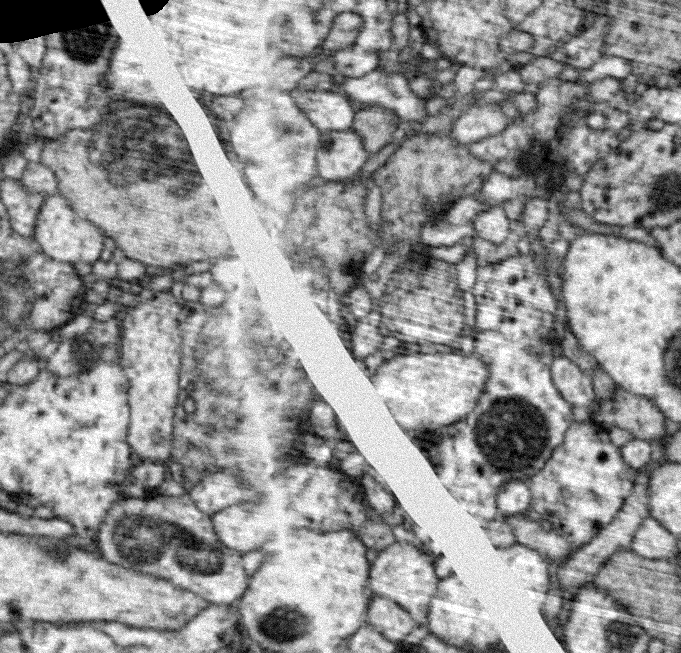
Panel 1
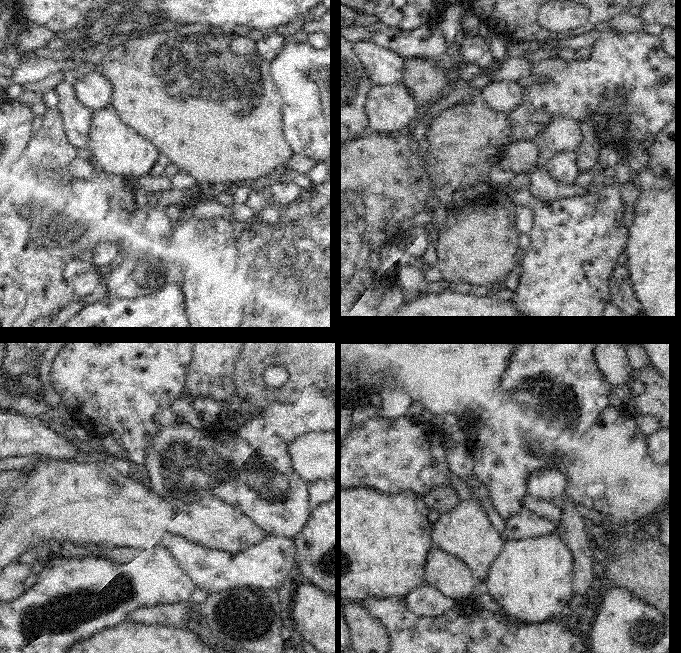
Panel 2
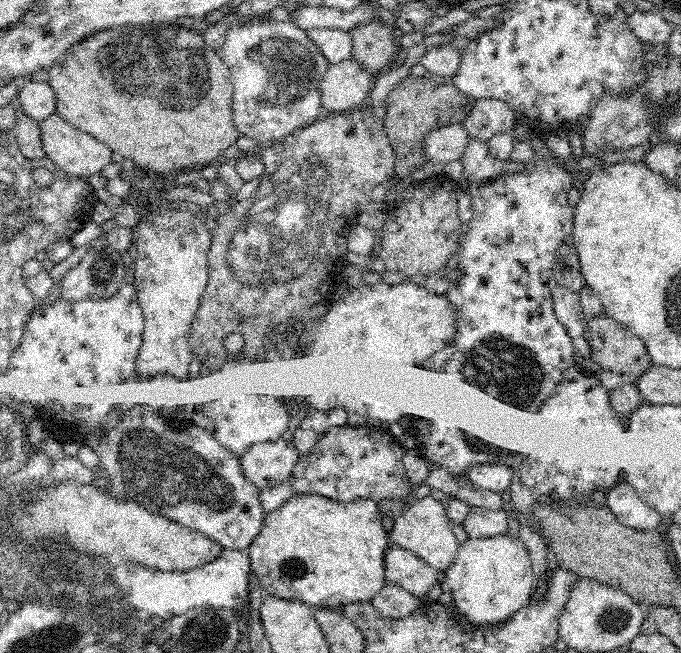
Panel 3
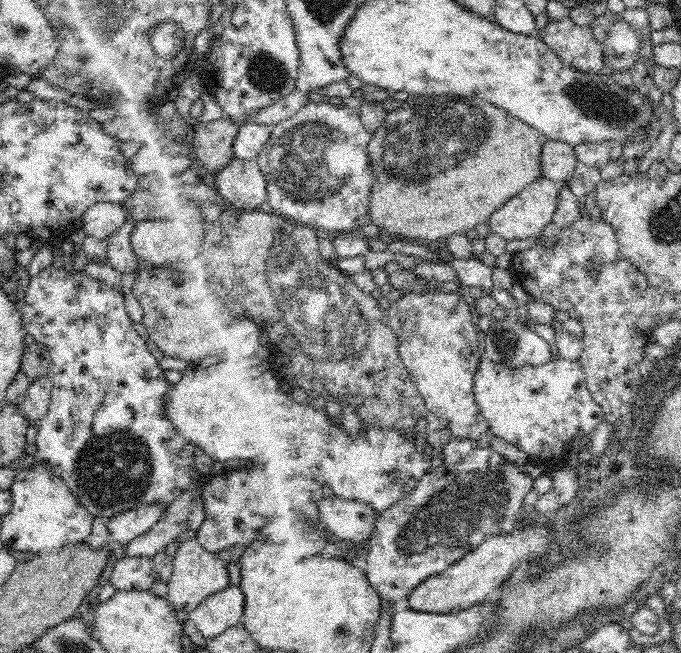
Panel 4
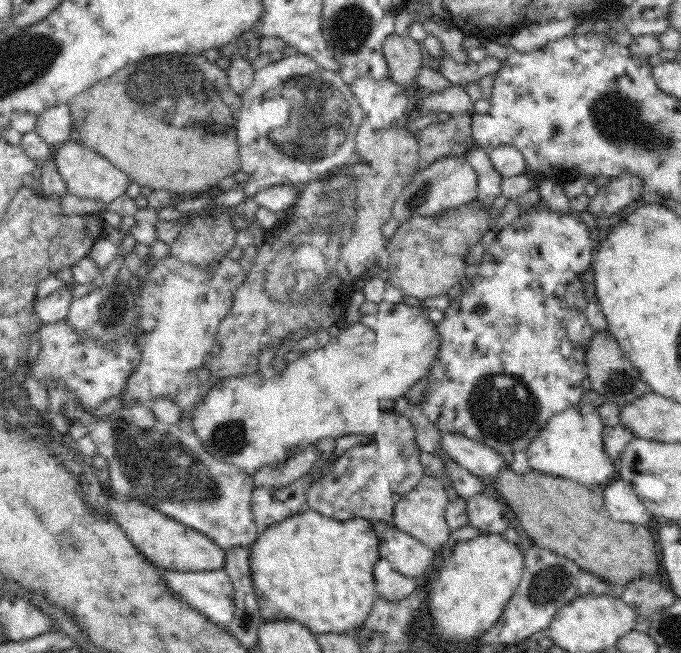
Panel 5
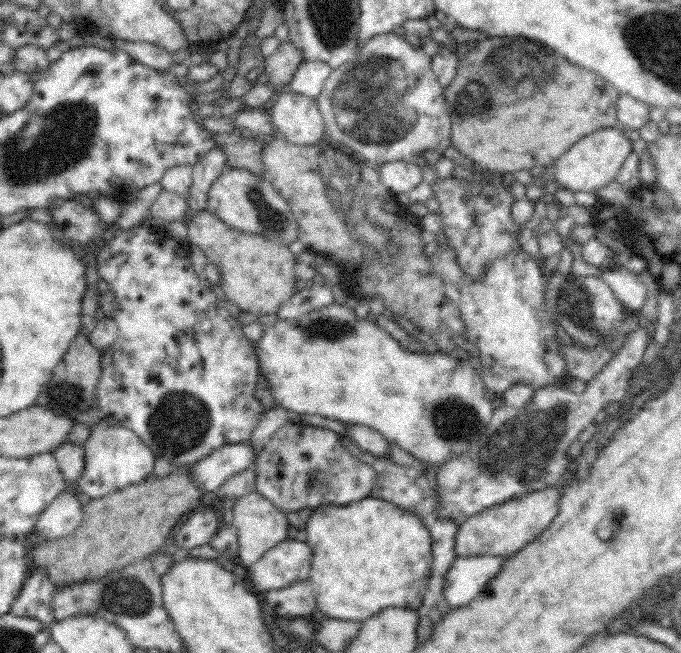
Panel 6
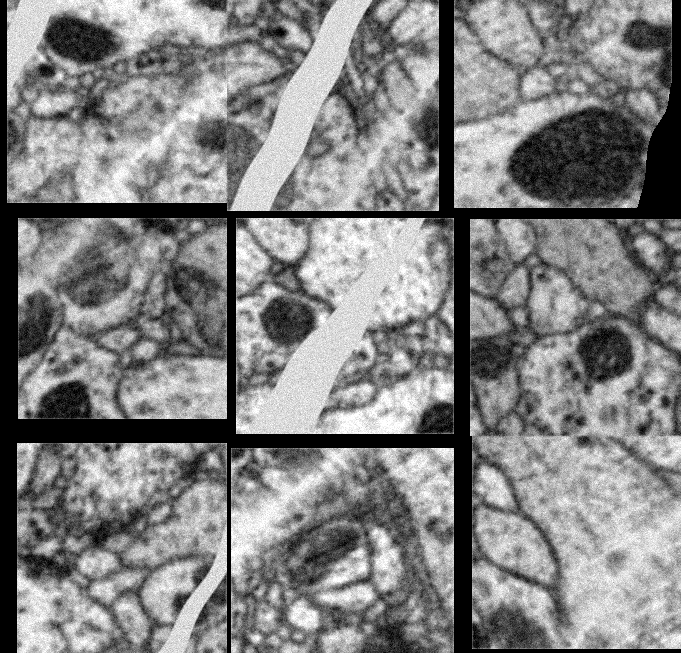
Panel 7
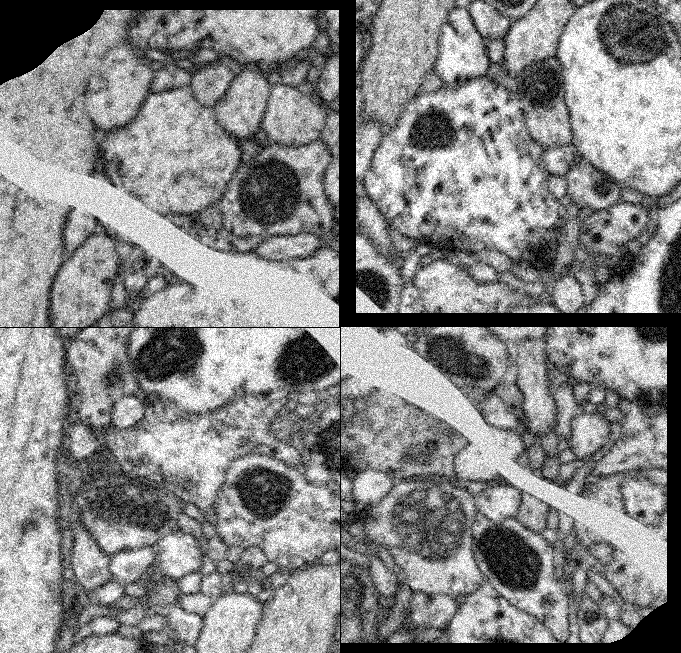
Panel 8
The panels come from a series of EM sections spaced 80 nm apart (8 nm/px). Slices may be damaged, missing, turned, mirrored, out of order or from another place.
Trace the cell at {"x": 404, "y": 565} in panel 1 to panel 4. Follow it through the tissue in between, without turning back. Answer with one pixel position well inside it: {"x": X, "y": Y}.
{"x": 195, "y": 573}

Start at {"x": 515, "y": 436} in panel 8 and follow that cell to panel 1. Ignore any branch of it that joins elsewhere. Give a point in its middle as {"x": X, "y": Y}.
{"x": 340, "y": 156}

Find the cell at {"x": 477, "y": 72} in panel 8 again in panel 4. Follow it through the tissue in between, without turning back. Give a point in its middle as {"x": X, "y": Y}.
{"x": 42, "y": 518}

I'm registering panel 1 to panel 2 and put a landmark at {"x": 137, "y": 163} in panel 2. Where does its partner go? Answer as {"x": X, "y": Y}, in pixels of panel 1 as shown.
{"x": 79, "y": 250}

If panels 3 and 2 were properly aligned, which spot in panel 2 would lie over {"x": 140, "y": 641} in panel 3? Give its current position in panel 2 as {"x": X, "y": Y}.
{"x": 179, "y": 609}

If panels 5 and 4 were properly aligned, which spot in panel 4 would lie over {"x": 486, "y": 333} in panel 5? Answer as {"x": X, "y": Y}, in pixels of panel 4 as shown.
{"x": 131, "y": 394}

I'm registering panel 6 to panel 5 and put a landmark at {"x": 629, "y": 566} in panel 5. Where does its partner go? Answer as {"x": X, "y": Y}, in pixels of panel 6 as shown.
{"x": 51, "y": 582}

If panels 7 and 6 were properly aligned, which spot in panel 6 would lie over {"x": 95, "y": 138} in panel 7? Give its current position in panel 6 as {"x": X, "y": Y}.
{"x": 371, "y": 239}

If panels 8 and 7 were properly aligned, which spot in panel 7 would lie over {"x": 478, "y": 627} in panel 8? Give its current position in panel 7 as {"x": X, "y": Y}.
{"x": 88, "y": 372}

